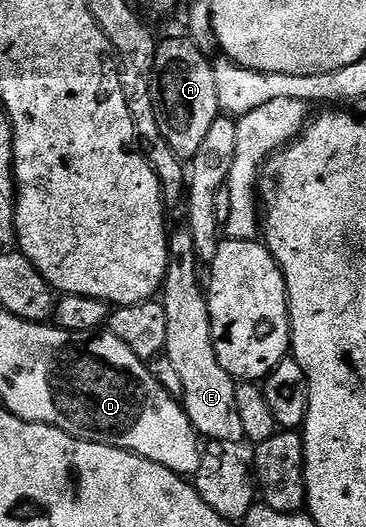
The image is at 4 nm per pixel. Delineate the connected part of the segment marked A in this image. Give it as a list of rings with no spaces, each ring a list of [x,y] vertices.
[[[187,37],[168,38],[159,43],[156,47],[156,72],[154,75],[154,109],[156,112],[156,123],[160,129],[160,135],[168,141],[168,146],[176,153],[176,157],[181,160],[190,160],[198,152],[198,148],[202,148],[202,142],[206,140],[206,136],[210,133],[210,128],[214,128],[214,120],[221,117],[222,111],[219,106],[218,91],[215,87],[215,72],[213,63],[210,61],[209,55],[203,54],[196,45]]]

